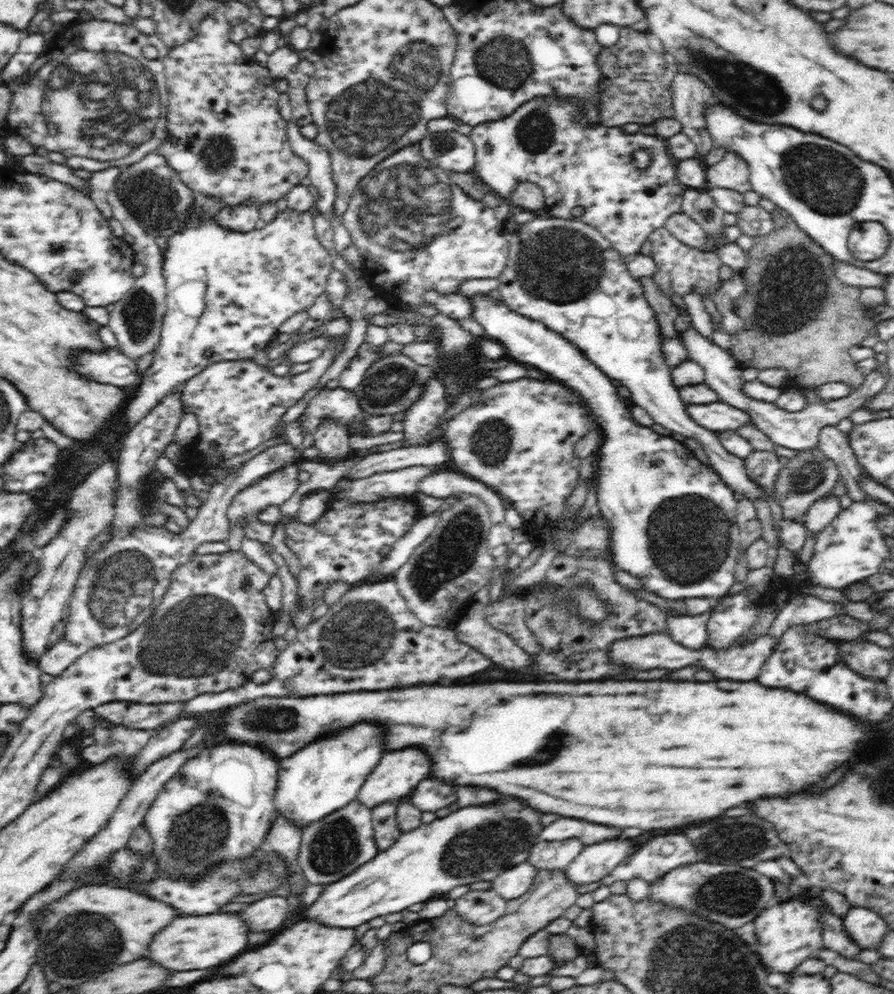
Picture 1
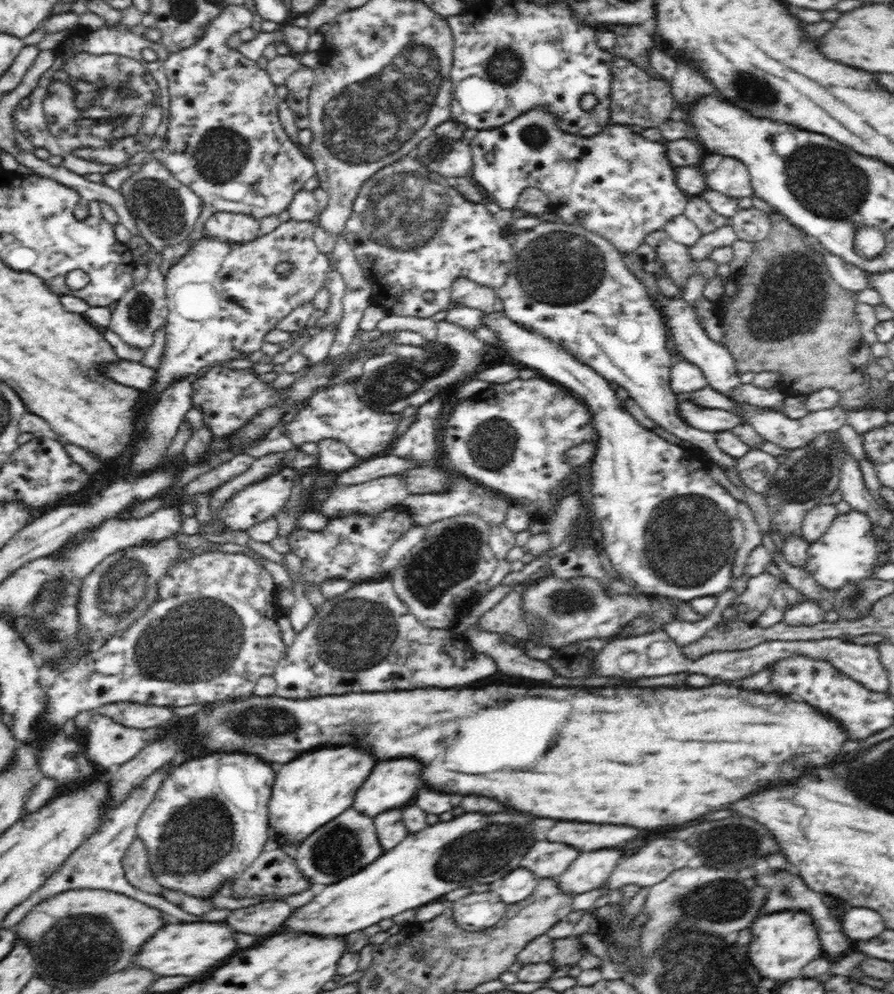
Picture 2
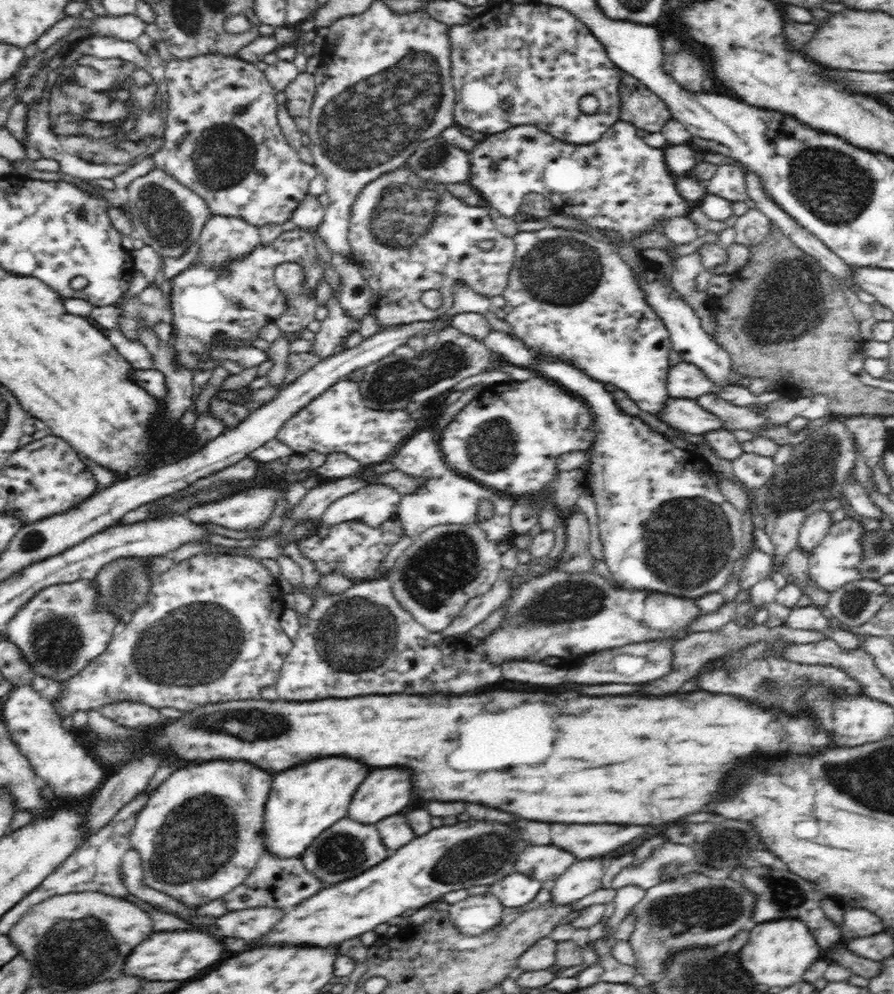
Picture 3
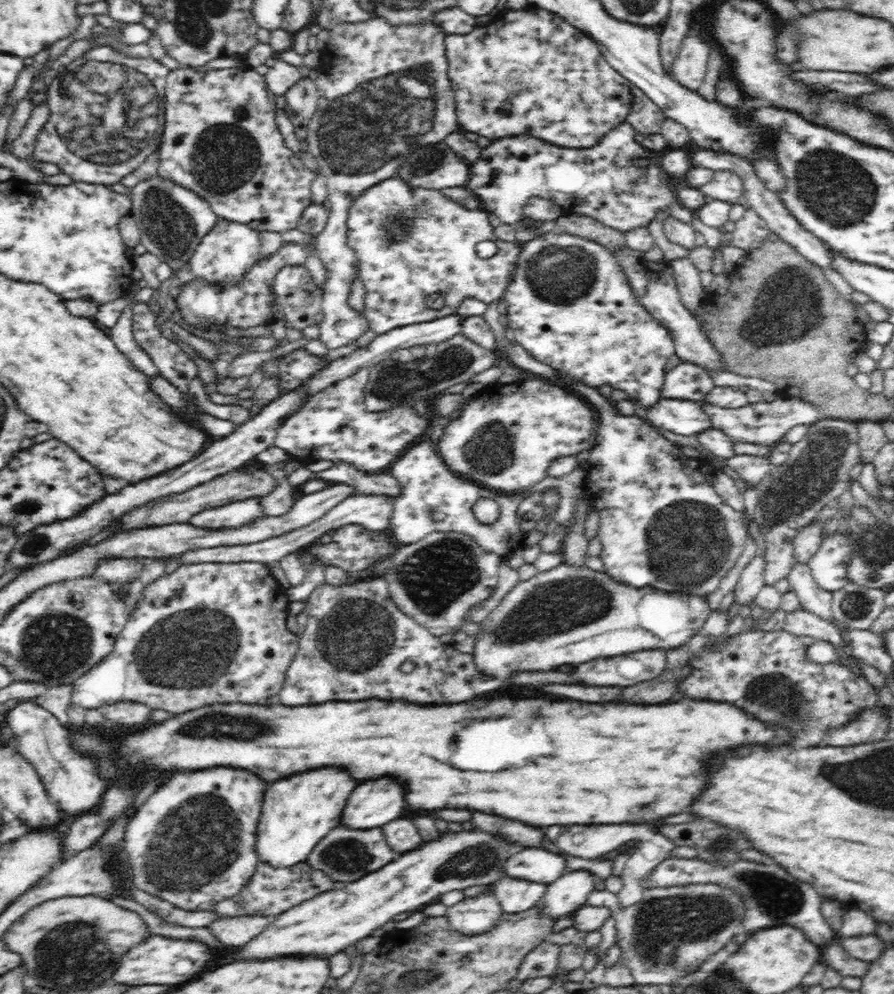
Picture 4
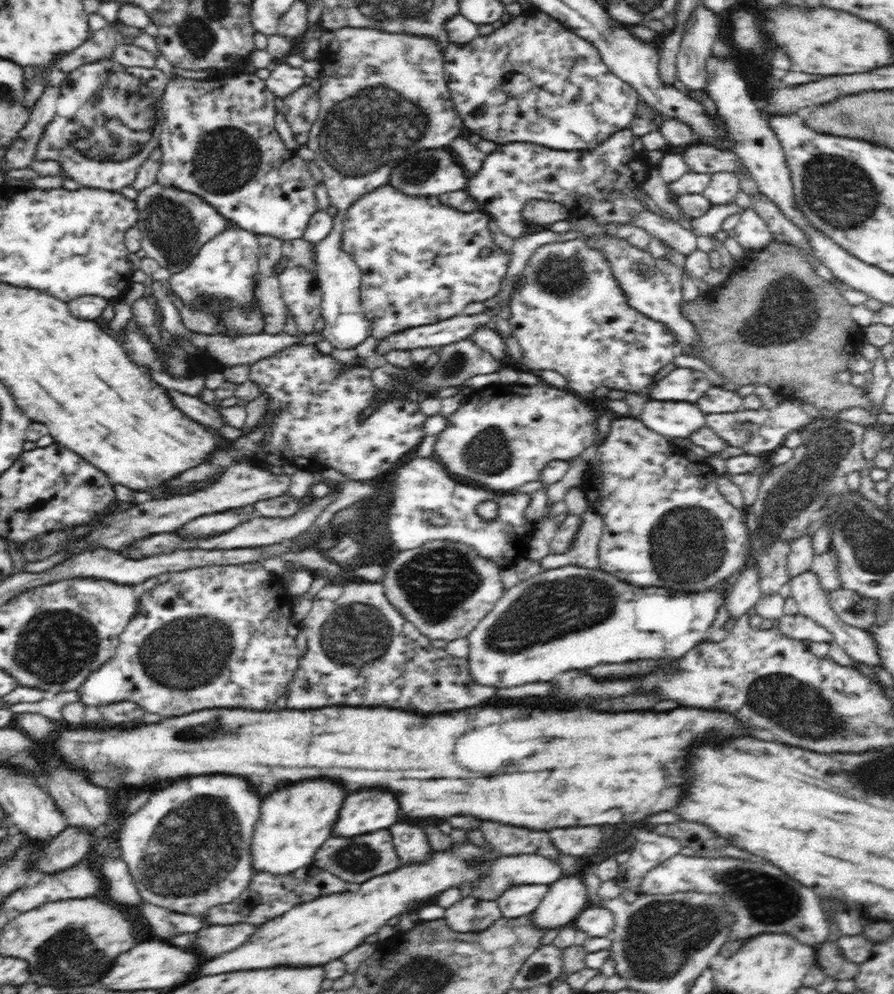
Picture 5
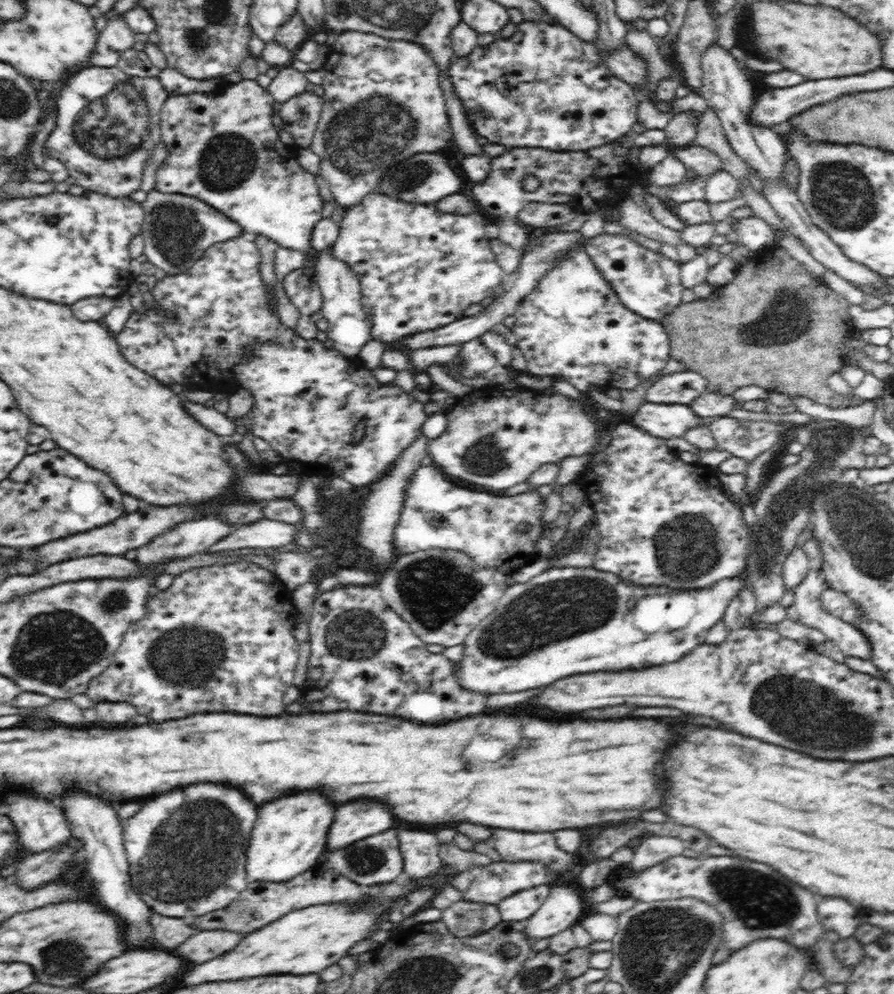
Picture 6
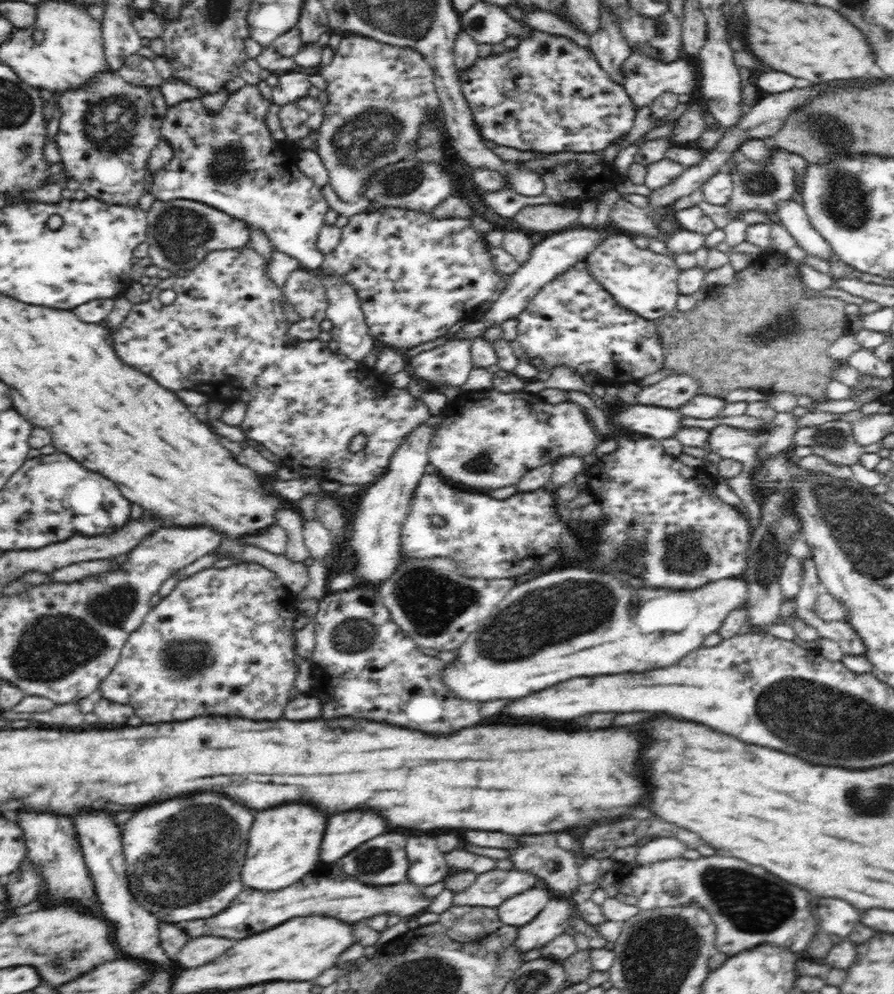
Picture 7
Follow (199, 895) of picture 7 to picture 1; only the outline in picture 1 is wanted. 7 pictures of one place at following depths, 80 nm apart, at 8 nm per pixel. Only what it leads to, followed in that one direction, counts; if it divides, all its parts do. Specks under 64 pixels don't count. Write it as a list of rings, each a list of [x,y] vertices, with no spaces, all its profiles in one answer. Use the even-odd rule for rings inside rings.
[[[220,742],[214,748],[204,748],[200,754],[194,758],[189,758],[157,794],[156,800],[150,805],[147,813],[144,815],[141,824],[145,826],[150,838],[152,839],[152,846],[154,848],[154,856],[156,856],[156,864],[158,864],[158,872],[166,872],[172,880],[174,878],[200,878],[200,874],[206,874],[206,870],[212,864],[220,864],[220,862],[230,862],[230,860],[240,860],[240,858],[248,858],[250,854],[254,854],[261,849],[261,846],[270,830],[270,824],[276,817],[276,811],[273,805],[274,793],[277,789],[278,772],[279,772],[280,758],[275,756],[272,752],[268,752],[267,748],[260,748],[259,746],[250,746],[243,742]]]

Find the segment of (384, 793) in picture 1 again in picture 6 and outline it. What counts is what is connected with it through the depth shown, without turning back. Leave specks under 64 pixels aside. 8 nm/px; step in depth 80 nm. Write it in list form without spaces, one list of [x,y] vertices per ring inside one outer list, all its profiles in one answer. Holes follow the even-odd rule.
[[[376,800],[350,802],[336,810],[336,818],[330,827],[325,848],[342,850],[362,838],[380,834],[392,826],[394,818],[388,806]]]

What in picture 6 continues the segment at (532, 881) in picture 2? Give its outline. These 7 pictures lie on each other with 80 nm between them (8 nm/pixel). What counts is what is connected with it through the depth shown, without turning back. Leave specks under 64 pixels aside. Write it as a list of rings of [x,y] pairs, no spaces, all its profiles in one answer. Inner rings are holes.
[[[549,885],[526,888],[506,896],[500,904],[497,904],[497,907],[504,921],[526,922],[527,918],[536,914],[549,892]]]

